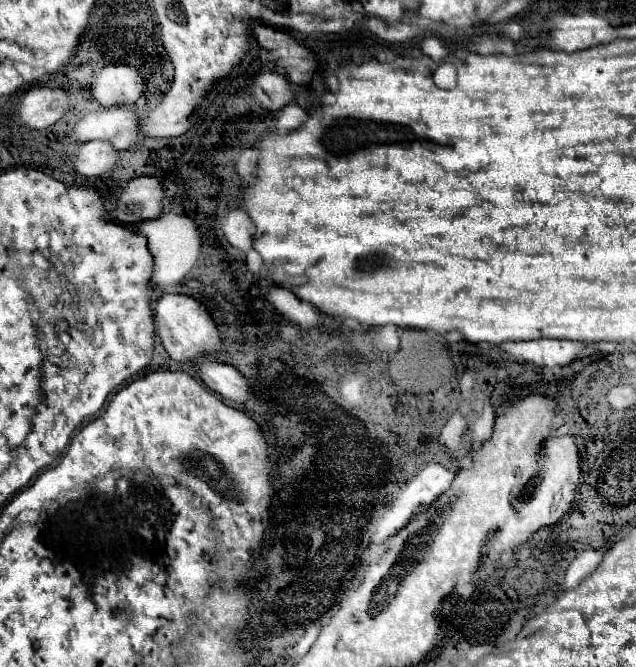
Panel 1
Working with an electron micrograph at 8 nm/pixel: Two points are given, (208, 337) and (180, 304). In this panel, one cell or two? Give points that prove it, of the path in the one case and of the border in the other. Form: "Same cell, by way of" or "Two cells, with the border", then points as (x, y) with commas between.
Same cell, by way of (198, 321)

